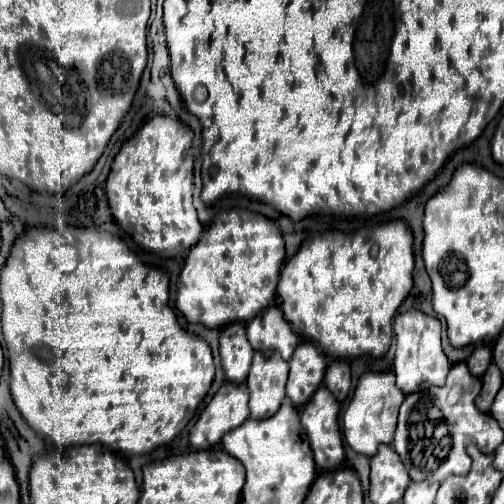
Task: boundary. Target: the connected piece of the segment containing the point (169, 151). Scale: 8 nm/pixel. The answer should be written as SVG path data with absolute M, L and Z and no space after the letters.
M154 116L114 158L106 182L108 206L114 220L138 246L164 258L174 258L190 250L202 234L202 224L192 204L192 174L194 154L190 128L182 126L176 118Z

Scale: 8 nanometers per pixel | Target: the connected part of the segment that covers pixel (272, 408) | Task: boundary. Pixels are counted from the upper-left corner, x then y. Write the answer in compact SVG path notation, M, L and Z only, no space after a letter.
M256 352L248 376L250 390L250 418L262 420L274 416L274 412L282 406L284 400L284 384L288 378L288 362L280 360L280 356L264 358L264 354Z

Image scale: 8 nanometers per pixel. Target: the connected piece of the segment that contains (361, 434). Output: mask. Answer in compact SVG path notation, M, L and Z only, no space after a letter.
M366 372L360 376L354 398L350 400L344 412L344 438L352 450L374 456L380 444L392 444L392 436L396 430L398 408L404 402L404 392L396 388L392 372Z

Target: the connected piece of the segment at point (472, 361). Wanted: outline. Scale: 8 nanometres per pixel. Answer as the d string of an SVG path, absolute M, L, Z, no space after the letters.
M480 346L480 348L476 348L472 352L472 356L468 358L466 366L468 366L468 370L470 370L472 376L482 378L484 372L486 372L486 368L490 366L490 362L492 362L492 350L488 346Z

